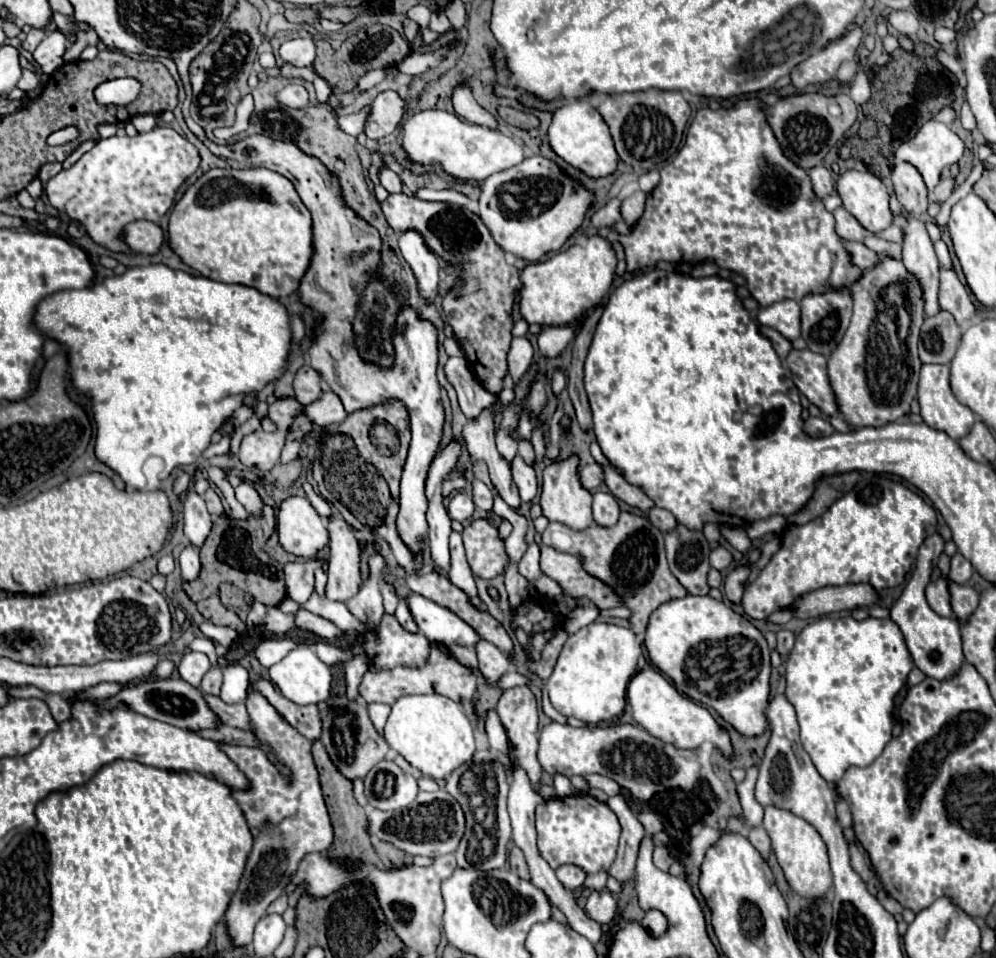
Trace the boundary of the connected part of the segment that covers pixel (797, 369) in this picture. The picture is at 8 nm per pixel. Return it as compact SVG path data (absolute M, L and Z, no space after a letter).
M793 349L787 355L785 363L793 373L793 383L811 403L815 403L825 415L839 413L835 395L827 379L827 359L823 355L813 353L809 349Z

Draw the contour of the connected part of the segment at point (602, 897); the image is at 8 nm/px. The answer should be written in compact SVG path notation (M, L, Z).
M593 891L587 899L587 915L599 925L611 925L619 913L617 899L607 891Z

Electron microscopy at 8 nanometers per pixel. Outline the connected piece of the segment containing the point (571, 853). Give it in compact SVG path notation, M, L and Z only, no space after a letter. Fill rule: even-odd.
M573 795L573 797L563 797L563 799L551 799L545 801L543 805L537 807L537 847L543 859L557 869L559 865L571 863L581 867L587 875L597 873L597 871L609 871L609 865L615 861L617 855L617 843L619 843L621 827L615 817L615 813L601 801L593 799L591 795Z

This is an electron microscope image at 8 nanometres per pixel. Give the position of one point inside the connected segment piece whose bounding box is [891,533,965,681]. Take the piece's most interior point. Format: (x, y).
(934, 642)

